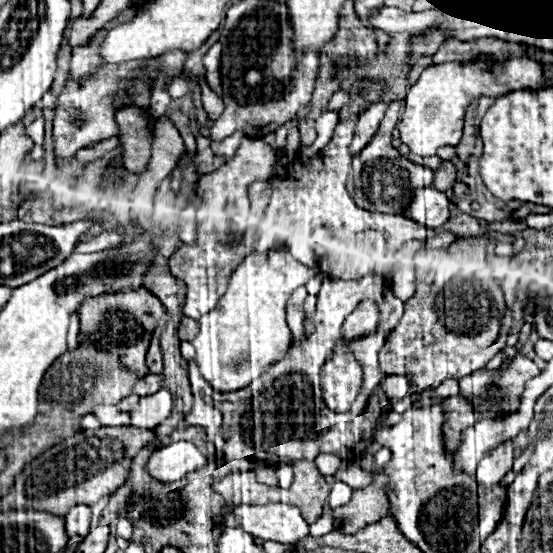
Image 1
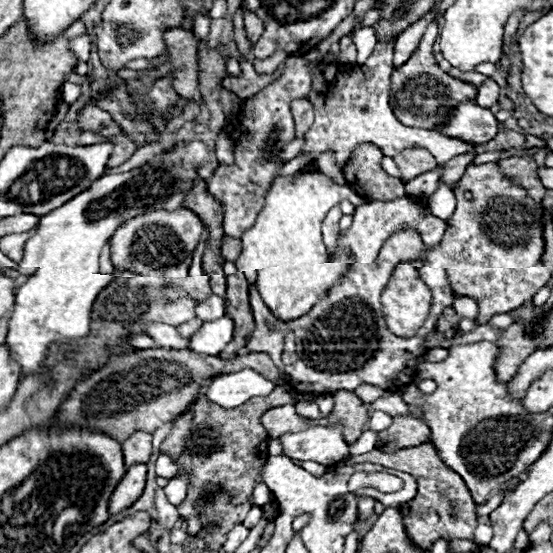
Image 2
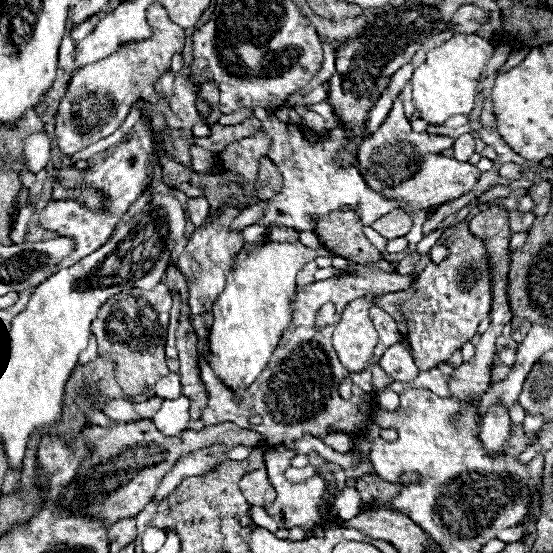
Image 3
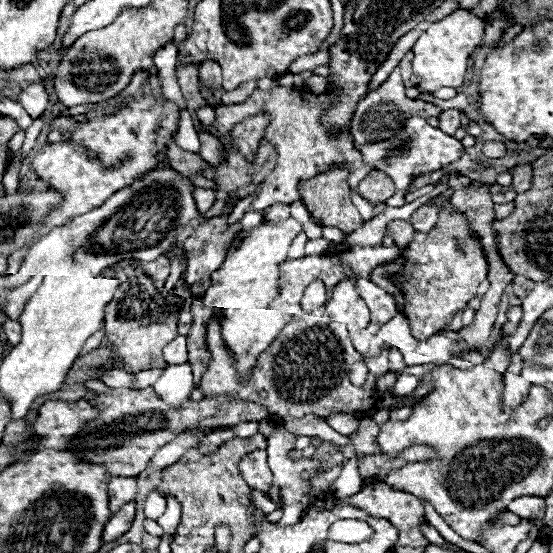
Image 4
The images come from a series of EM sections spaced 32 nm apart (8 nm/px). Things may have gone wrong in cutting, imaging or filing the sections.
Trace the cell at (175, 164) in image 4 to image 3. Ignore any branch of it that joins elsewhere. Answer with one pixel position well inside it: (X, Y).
(173, 175)

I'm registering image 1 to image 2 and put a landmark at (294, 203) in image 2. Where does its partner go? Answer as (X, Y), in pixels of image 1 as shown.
(258, 285)

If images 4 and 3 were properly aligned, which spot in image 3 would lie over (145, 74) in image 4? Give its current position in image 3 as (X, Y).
(144, 104)

